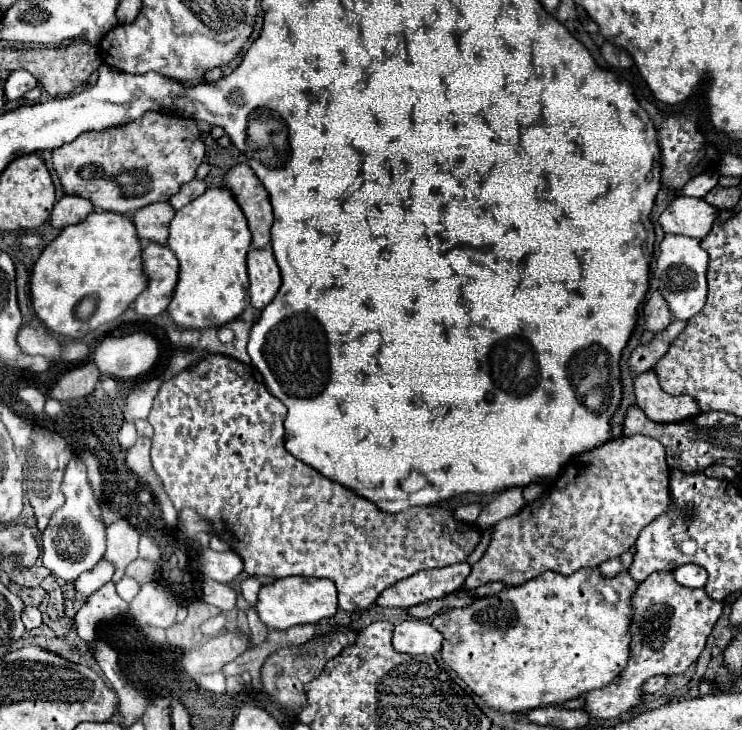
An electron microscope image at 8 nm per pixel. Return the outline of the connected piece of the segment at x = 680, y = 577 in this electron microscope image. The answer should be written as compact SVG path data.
M693 563L681 565L679 569L673 571L673 575L675 575L677 583L681 583L685 587L705 587L705 583L707 583L707 571Z

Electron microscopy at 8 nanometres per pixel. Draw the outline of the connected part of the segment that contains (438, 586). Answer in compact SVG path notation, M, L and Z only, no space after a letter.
M457 563L441 569L419 571L403 581L397 581L377 597L379 607L415 607L419 603L441 599L459 587L469 577L471 565Z

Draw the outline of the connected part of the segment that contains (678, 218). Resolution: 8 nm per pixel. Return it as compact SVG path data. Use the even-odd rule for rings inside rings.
M679 195L661 213L659 223L665 233L703 239L711 231L717 215L719 211L705 203L705 199Z

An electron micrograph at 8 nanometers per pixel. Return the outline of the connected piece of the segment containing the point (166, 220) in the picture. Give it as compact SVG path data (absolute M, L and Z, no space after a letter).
M155 203L155 205L147 205L147 209L135 211L133 225L139 237L165 245L173 215L175 215L175 209L169 203Z

